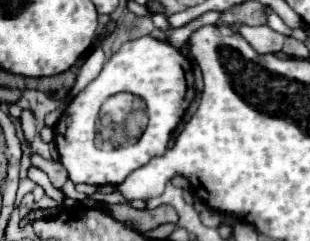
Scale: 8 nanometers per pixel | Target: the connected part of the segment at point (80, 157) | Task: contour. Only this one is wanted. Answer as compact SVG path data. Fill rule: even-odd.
M140 37L134 41L126 41L118 53L114 53L100 75L88 83L88 87L68 103L68 109L54 125L56 135L54 141L60 151L60 161L64 163L68 177L74 183L90 183L90 185L118 185L128 173L146 165L156 155L162 155L168 147L170 135L176 125L182 121L184 111L194 101L194 75L192 63L168 41L158 41L154 37ZM116 93L132 93L144 99L148 111L148 127L140 135L134 145L114 145L104 141L98 135L98 115L102 103Z

